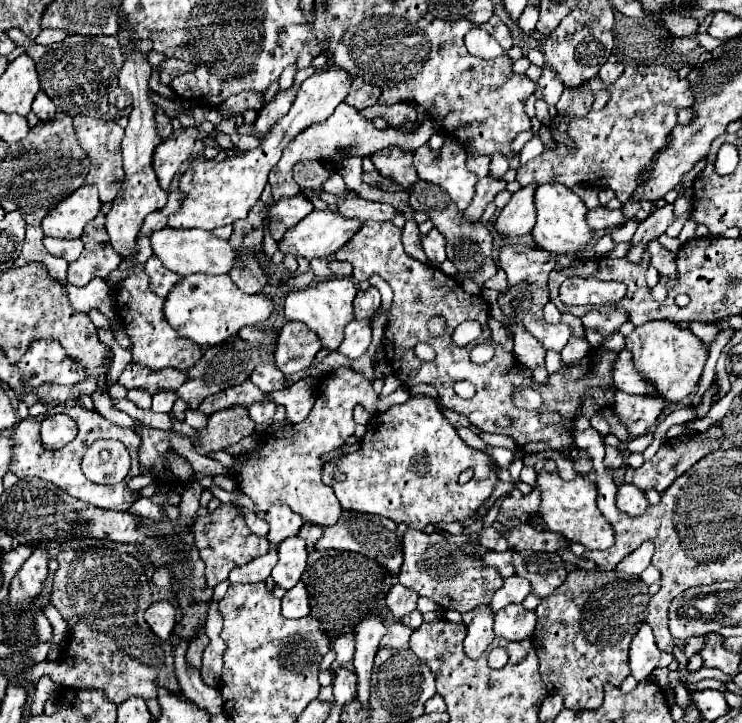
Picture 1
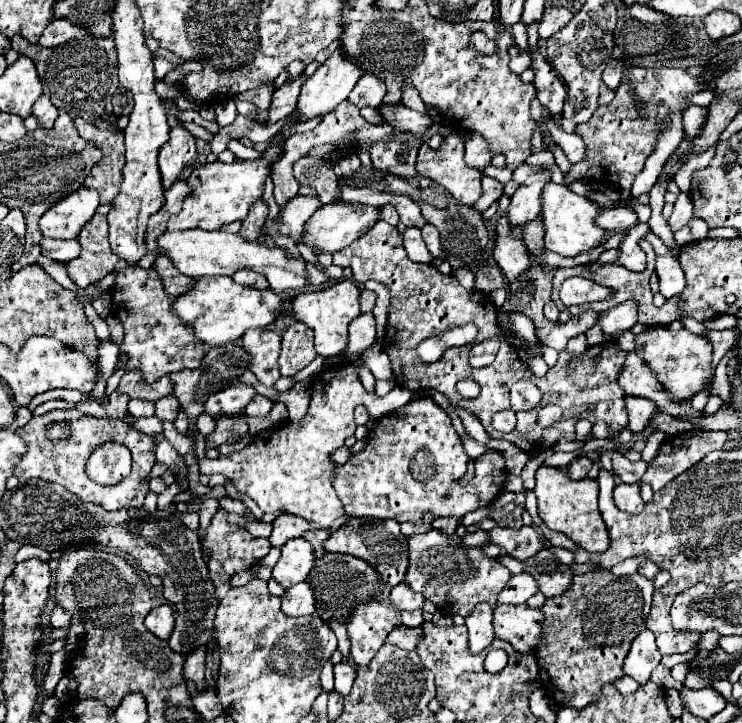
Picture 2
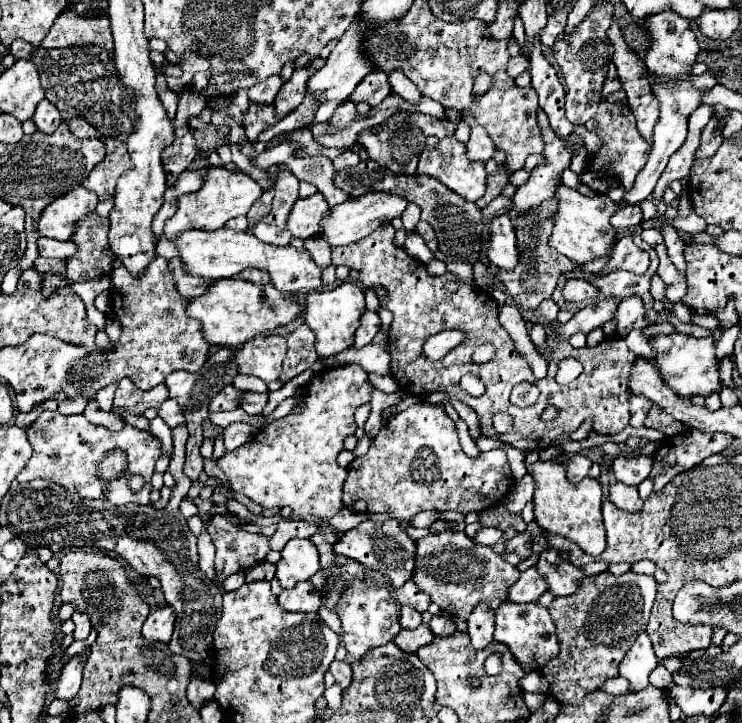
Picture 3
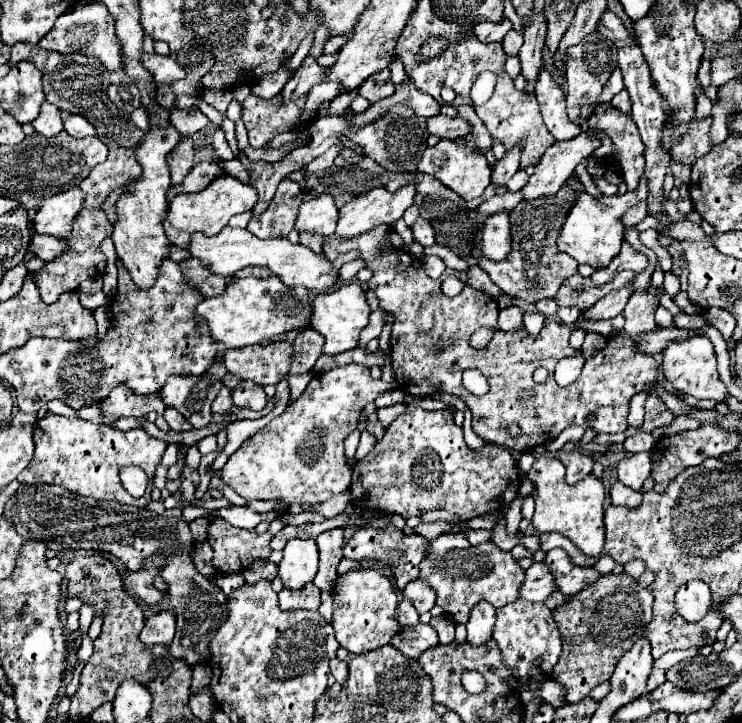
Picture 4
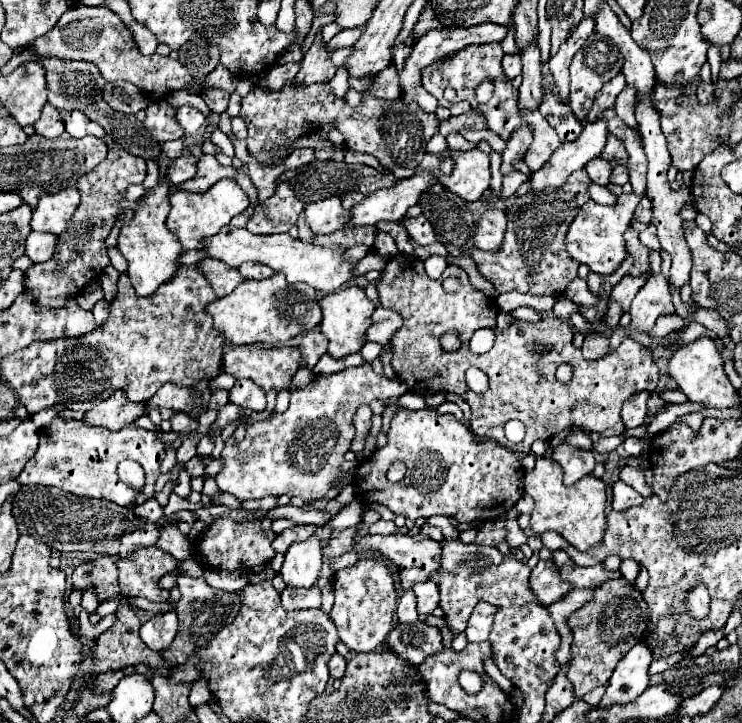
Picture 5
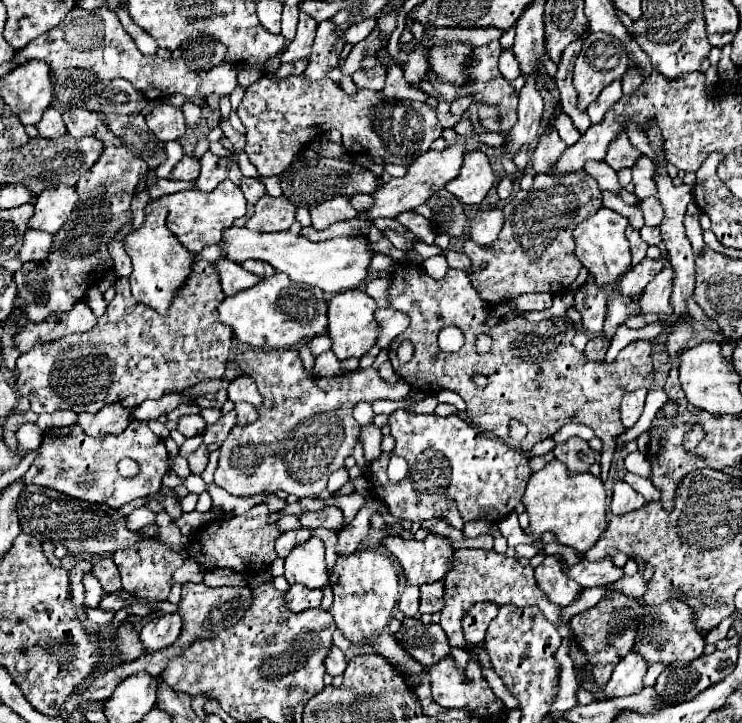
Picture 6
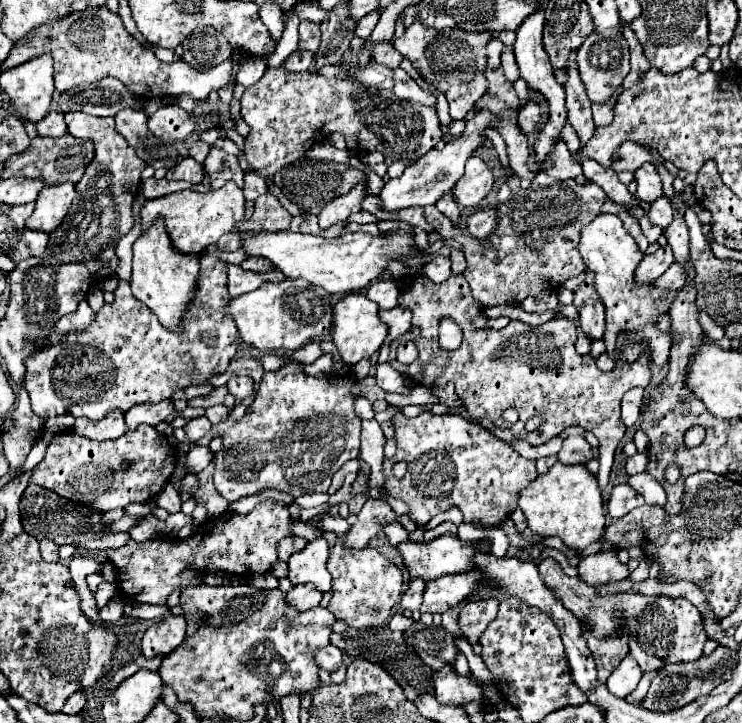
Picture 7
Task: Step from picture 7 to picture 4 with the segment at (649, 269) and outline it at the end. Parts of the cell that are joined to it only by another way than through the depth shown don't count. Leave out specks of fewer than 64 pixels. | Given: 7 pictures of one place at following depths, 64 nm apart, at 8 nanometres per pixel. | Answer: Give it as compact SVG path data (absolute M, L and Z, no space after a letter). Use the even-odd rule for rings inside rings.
M624 288L624 290L616 290L610 292L606 298L598 300L592 308L588 308L586 312L582 312L578 316L578 320L606 320L606 318L614 318L624 310L624 304L628 302L628 296L632 294L632 288Z

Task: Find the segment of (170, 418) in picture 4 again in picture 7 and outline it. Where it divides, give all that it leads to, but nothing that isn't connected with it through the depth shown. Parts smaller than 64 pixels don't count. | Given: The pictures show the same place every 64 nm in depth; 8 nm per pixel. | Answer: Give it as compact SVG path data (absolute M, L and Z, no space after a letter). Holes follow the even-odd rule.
M202 416L202 418L192 418L192 420L188 420L186 426L184 426L186 438L192 440L192 442L196 442L196 440L200 440L202 436L206 436L206 432L210 430L210 426L212 426L212 424L208 422L206 416Z

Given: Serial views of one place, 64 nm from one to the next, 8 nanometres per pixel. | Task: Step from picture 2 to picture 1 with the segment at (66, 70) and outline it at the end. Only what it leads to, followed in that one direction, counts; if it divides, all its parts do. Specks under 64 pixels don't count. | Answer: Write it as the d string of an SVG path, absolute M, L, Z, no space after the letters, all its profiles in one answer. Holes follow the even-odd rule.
M18 28L10 32L6 30L6 34L18 46L24 46L26 54L36 60L40 86L60 110L70 116L86 114L92 118L102 118L108 114L108 94L118 86L118 74L126 62L126 56L114 36L66 36L62 42L38 46Z

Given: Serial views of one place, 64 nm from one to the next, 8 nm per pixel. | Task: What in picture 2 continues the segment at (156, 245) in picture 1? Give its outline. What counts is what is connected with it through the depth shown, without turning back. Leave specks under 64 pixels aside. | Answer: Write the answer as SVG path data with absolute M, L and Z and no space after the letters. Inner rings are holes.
M182 230L182 232L164 232L158 236L158 248L168 256L178 272L184 276L232 276L236 270L250 268L262 272L268 278L268 284L274 292L286 292L292 288L306 286L306 272L304 260L286 258L286 252L280 248L268 248L264 244L252 244L240 238L238 234L226 234L220 230Z

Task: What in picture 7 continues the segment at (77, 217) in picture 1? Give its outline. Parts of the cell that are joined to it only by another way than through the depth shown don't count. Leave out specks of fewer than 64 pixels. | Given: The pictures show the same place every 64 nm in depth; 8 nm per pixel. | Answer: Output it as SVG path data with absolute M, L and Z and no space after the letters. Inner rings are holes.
M74 184L44 186L38 194L34 214L26 220L26 228L40 232L56 230L60 222L66 218L74 196L76 196Z

